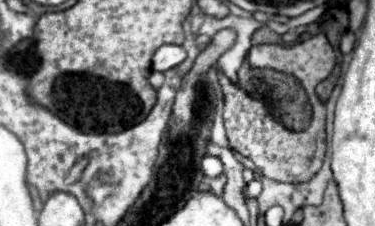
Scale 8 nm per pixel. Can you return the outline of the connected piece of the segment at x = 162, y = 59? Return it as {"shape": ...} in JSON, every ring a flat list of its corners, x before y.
{"shape":[[161,45,155,55,153,55,153,69,155,71,167,71,167,69,173,69,177,67,179,63,183,63,187,57,185,49,179,47,179,45]]}

